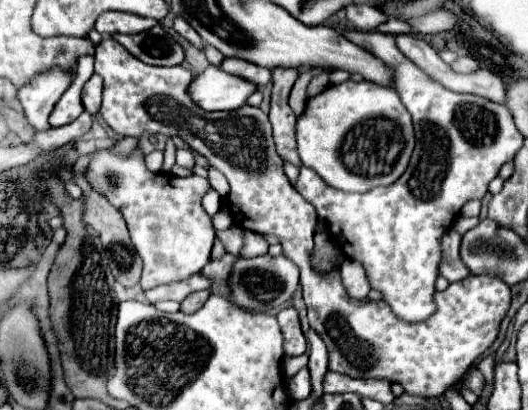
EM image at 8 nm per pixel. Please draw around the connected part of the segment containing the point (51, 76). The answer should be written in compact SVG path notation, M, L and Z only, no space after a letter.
M50 69L34 77L32 83L24 85L18 91L18 99L24 107L26 119L36 131L52 129L48 117L56 101L70 87L70 83L72 83L72 73L64 73L62 69Z

